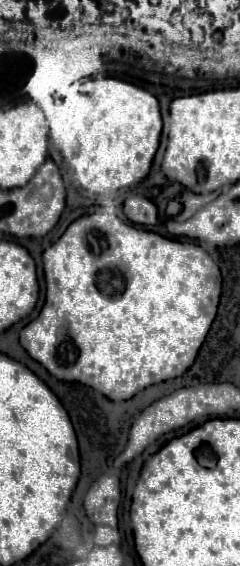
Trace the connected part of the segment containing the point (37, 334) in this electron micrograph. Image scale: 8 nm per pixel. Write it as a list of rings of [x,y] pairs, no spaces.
[[[94,213],[94,215],[84,215],[84,217],[76,219],[66,229],[66,233],[44,251],[42,259],[44,259],[44,275],[46,275],[46,303],[44,303],[40,315],[22,329],[20,345],[28,351],[28,355],[34,361],[42,363],[52,377],[56,377],[60,381],[78,381],[82,385],[88,385],[112,401],[120,401],[120,399],[126,401],[126,399],[134,397],[138,391],[146,389],[154,383],[162,383],[162,381],[180,377],[182,373],[186,373],[192,367],[192,363],[196,361],[196,355],[210,331],[210,325],[216,317],[216,309],[220,303],[220,291],[222,291],[220,269],[200,245],[170,241],[158,233],[128,225],[128,223],[120,221],[116,215]]]

